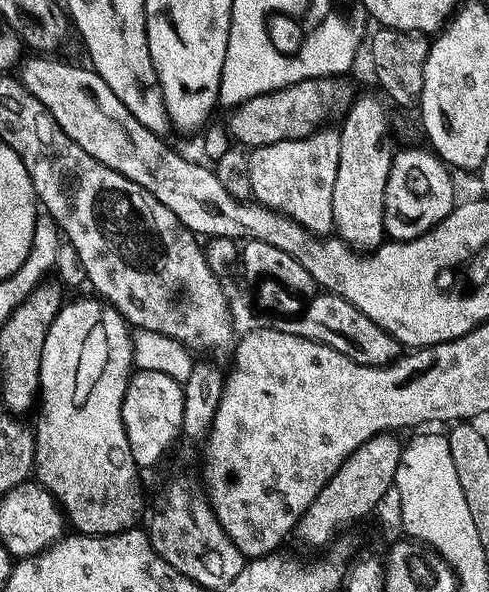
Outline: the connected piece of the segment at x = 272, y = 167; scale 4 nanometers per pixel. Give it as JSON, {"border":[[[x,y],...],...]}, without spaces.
{"border":[[[324,129],[307,139],[290,139],[277,145],[257,147],[249,155],[249,177],[254,202],[278,215],[288,215],[297,225],[316,237],[335,231],[333,188],[341,165],[339,131]]]}

